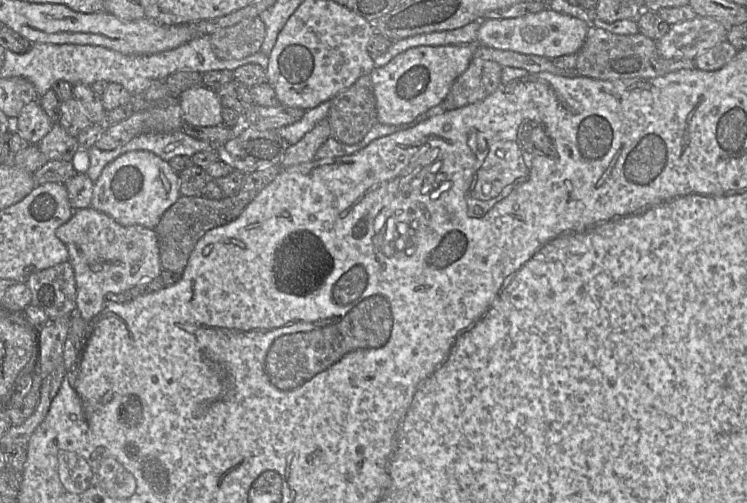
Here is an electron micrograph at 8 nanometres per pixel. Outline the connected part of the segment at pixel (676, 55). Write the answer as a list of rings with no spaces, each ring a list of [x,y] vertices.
[[[697,16],[692,20],[671,25],[669,31],[656,41],[656,46],[659,55],[665,59],[694,60],[700,53],[727,40],[728,31],[724,24],[713,18]]]

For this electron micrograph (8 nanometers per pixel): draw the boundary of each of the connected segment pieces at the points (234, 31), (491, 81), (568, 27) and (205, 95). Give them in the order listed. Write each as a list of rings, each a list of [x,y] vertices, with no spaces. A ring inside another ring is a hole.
[[[260,16],[248,18],[210,35],[211,47],[220,60],[239,60],[260,51],[266,27]]]
[[[473,58],[466,69],[452,84],[444,99],[446,111],[455,110],[480,102],[491,95],[501,85],[502,66],[494,61]]]
[[[549,8],[535,14],[508,19],[483,19],[478,30],[477,44],[525,55],[537,55],[548,59],[577,54],[583,46],[589,25],[572,16]]]
[[[197,86],[185,90],[178,98],[184,123],[213,127],[223,123],[222,104],[214,89]]]

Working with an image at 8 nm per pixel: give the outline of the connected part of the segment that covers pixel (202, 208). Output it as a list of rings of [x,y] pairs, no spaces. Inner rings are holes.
[[[280,166],[265,167],[245,175],[240,191],[221,200],[207,199],[202,196],[180,196],[162,215],[154,228],[159,246],[160,264],[163,270],[182,274],[191,252],[204,234],[216,227],[235,220],[255,196],[280,173]]]

